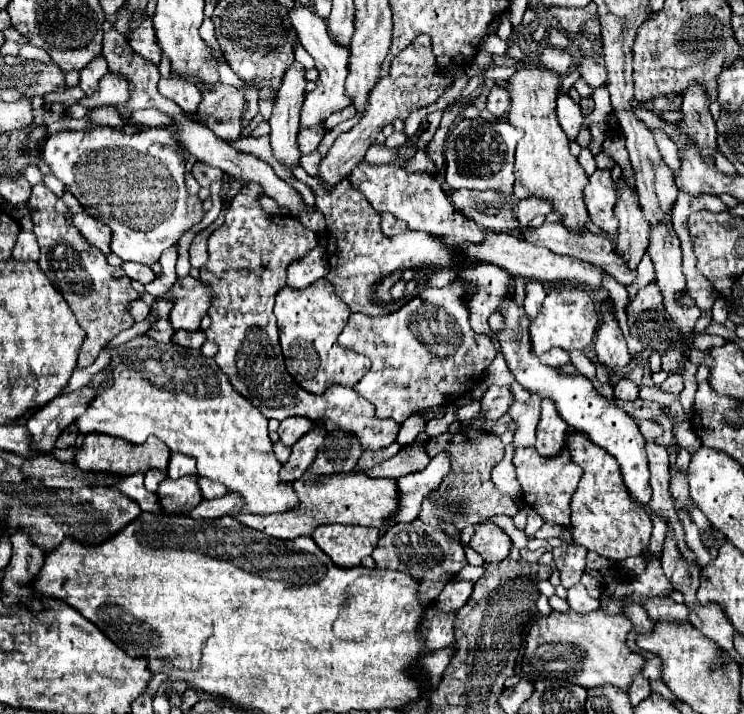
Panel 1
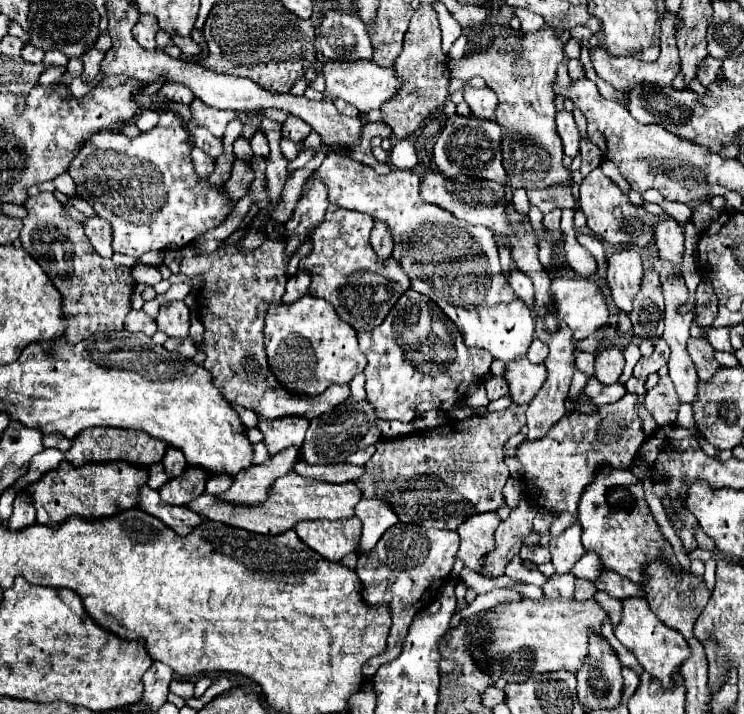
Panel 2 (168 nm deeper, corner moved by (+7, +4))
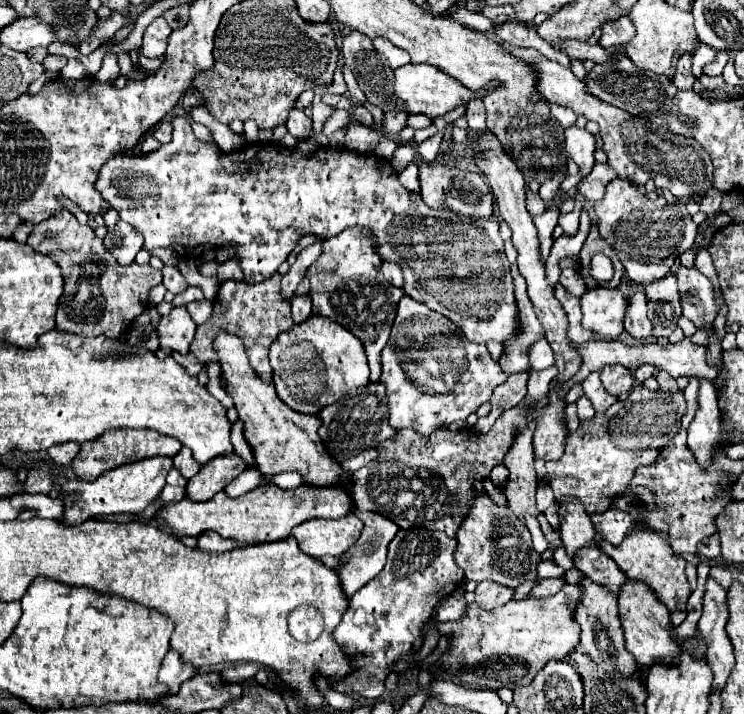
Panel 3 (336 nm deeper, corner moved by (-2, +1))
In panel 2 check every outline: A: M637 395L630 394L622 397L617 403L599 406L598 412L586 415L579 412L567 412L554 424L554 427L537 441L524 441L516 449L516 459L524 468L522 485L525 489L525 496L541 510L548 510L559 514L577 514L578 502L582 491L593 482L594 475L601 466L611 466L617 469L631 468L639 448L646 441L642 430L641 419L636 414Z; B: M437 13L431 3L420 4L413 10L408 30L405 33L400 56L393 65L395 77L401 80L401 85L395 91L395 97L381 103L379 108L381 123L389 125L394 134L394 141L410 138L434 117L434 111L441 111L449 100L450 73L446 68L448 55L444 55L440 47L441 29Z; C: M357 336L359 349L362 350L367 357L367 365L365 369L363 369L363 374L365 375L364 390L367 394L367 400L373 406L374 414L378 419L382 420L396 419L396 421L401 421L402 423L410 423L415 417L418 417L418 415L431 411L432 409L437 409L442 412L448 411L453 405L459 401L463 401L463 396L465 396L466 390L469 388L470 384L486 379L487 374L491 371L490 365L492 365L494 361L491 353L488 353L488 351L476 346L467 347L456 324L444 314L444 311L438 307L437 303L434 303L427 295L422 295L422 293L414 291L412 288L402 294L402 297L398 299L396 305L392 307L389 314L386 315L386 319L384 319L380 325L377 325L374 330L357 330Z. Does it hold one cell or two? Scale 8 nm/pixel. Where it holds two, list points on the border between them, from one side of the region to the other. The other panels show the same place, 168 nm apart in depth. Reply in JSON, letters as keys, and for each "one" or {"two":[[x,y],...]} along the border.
{"A":"one","B":"one","C":"one"}

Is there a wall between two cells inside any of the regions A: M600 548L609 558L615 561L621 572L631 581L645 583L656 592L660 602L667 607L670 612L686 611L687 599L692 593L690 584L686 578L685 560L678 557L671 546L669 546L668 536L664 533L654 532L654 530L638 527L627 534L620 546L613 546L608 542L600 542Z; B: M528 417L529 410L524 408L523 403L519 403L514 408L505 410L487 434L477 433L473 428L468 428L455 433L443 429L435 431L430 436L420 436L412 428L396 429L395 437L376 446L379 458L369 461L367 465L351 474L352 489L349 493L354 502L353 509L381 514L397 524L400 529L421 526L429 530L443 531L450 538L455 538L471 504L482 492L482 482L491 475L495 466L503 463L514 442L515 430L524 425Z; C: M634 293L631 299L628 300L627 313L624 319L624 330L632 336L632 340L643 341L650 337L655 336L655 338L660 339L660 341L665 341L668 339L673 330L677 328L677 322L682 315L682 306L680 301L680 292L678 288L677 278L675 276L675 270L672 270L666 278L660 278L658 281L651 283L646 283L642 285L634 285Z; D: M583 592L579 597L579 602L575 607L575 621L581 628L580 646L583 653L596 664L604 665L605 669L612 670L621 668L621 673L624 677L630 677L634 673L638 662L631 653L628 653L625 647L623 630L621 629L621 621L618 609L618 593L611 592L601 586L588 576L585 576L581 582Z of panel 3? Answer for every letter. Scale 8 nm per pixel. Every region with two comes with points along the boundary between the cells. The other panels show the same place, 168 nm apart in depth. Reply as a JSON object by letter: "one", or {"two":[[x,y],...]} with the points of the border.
{"A":"one","B":"one","C":{"two":[[643,286],[647,303],[647,314],[652,323],[652,334]]},"D":"one"}

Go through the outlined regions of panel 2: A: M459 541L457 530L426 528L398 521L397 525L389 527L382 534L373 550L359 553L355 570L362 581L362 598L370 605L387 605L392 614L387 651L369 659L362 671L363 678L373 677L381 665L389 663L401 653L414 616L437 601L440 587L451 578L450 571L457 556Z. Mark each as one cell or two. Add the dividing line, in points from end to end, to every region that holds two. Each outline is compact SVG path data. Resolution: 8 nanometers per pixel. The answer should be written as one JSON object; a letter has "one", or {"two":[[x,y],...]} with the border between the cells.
{"A":"one"}

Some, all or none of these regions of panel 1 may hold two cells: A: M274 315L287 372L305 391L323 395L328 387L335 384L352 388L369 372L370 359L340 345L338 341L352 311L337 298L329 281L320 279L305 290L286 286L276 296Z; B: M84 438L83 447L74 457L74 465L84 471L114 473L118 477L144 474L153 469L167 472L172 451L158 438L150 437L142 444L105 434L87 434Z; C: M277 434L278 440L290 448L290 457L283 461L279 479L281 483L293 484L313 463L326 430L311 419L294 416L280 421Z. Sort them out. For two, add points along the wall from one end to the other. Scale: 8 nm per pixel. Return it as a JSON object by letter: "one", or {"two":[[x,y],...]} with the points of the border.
{"A":"one","B":"one","C":{"two":[[316,424],[302,435],[290,448]]}}

